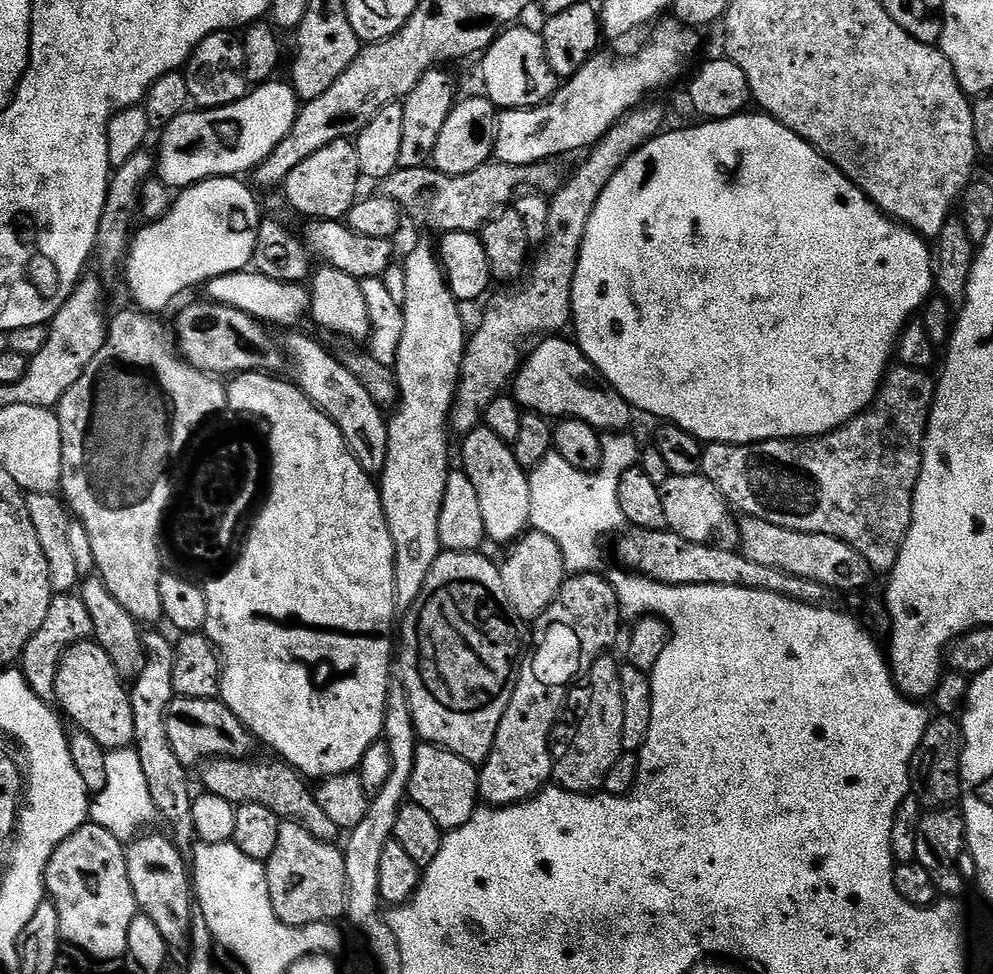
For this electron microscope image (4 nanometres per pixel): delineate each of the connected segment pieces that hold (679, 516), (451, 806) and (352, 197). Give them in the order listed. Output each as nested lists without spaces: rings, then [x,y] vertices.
[[[670,474],[666,482],[660,485],[660,493],[666,506],[666,522],[671,531],[682,534],[682,538],[690,542],[702,542],[706,546],[735,549],[741,547],[740,520],[737,513],[722,494],[722,490],[718,490],[718,486],[714,486],[708,476]]]
[[[420,742],[414,754],[414,770],[410,774],[407,799],[422,806],[445,833],[466,826],[478,810],[480,798],[480,773],[477,765],[450,750],[431,742]]]
[[[347,139],[330,142],[330,146],[322,146],[322,150],[318,150],[318,154],[310,154],[310,158],[306,158],[306,162],[294,166],[294,170],[290,170],[290,178],[286,178],[286,182],[282,186],[282,193],[284,192],[284,196],[293,210],[300,216],[309,216],[307,218],[309,221],[343,221],[347,217],[348,211],[356,205],[358,199],[356,191],[359,190],[360,184],[362,185],[362,177],[358,166],[356,145],[351,139]]]

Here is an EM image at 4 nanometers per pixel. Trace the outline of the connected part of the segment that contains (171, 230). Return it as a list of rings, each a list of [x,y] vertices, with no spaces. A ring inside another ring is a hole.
[[[210,178],[198,182],[186,189],[181,195],[179,193],[173,199],[173,204],[162,219],[145,223],[143,225],[144,228],[140,229],[139,227],[135,231],[135,234],[129,241],[128,257],[124,263],[124,275],[126,274],[128,288],[133,298],[131,301],[135,307],[143,312],[151,312],[153,314],[163,313],[162,310],[169,306],[171,300],[184,293],[186,290],[198,284],[200,284],[200,286],[205,285],[208,281],[228,273],[245,271],[247,267],[251,265],[253,252],[257,246],[257,231],[260,228],[262,213],[260,213],[258,202],[254,196],[255,191],[250,186],[249,188],[244,183],[234,178]]]

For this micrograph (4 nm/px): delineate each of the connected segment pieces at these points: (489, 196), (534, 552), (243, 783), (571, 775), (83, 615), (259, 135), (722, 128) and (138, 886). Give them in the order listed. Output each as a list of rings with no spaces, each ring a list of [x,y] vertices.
[[[489,162],[478,166],[478,170],[473,170],[471,174],[462,174],[461,176],[447,176],[437,172],[435,168],[397,168],[394,174],[390,174],[382,182],[383,195],[394,198],[398,206],[409,217],[416,220],[428,220],[432,228],[437,228],[437,233],[445,232],[475,232],[479,233],[484,225],[501,211],[505,206],[513,203],[514,197],[521,191],[520,188],[525,184],[525,189],[541,194],[551,194],[560,189],[562,176],[552,169],[551,163],[531,164],[525,168],[510,166],[499,162]]]
[[[528,530],[507,549],[507,552],[508,557],[505,558],[504,564],[499,565],[499,569],[502,574],[502,586],[508,595],[508,603],[512,605],[512,609],[521,621],[535,622],[554,602],[554,598],[558,598],[558,594],[564,585],[566,579],[564,549],[558,546],[558,542],[554,538],[535,530]]]
[[[235,756],[209,759],[199,769],[199,771],[201,770],[200,780],[204,783],[203,791],[218,794],[237,806],[248,804],[251,800],[264,803],[274,809],[277,816],[291,818],[293,821],[303,824],[320,840],[332,842],[337,839],[335,837],[338,835],[336,824],[330,822],[330,818],[326,818],[326,810],[322,810],[322,806],[318,806],[315,791],[311,787],[308,789],[309,781],[301,773],[280,758],[252,759]]]
[[[612,654],[596,657],[596,659],[592,661],[592,668],[586,674],[586,680],[589,680],[589,682],[592,683],[592,693],[588,696],[588,709],[585,710],[584,717],[581,718],[580,725],[576,728],[576,737],[573,738],[572,745],[570,745],[561,756],[559,753],[558,759],[555,761],[554,780],[559,787],[565,788],[568,792],[582,792],[588,794],[593,790],[599,789],[601,785],[603,785],[606,774],[610,774],[610,766],[614,766],[614,762],[618,762],[620,753],[625,751],[625,747],[624,739],[622,738],[622,678],[620,677],[620,664],[618,663],[618,660],[615,660],[615,658],[612,657]]]
[[[56,594],[50,602],[50,614],[46,614],[46,622],[38,626],[38,634],[26,642],[24,652],[18,661],[19,671],[23,672],[26,682],[42,699],[52,702],[56,698],[56,679],[58,666],[64,651],[77,640],[86,640],[93,635],[90,610],[86,610],[86,602],[82,602],[79,594]]]
[[[269,82],[253,87],[242,99],[221,108],[206,108],[203,110],[185,110],[174,118],[159,133],[160,156],[158,152],[158,176],[164,180],[169,188],[179,190],[184,180],[204,180],[207,176],[236,176],[239,172],[251,173],[265,158],[270,155],[290,134],[290,126],[294,126],[296,115],[302,104],[291,83],[276,84]]]
[[[741,114],[725,120],[700,122],[697,128],[680,128],[677,132],[664,130],[637,150],[618,170],[618,174],[610,178],[610,186],[602,190],[602,198],[598,198],[598,206],[594,206],[594,214],[590,214],[590,222],[586,226],[586,238],[582,242],[578,270],[573,282],[571,323],[576,326],[574,340],[586,354],[586,358],[594,362],[594,366],[604,379],[618,390],[618,394],[622,394],[624,401],[632,405],[633,409],[640,411],[641,408],[642,411],[657,416],[660,422],[677,424],[698,439],[713,444],[759,444],[762,440],[811,438],[824,436],[827,432],[833,432],[836,428],[850,423],[859,412],[864,412],[872,405],[893,363],[891,360],[894,360],[894,353],[897,351],[904,327],[923,309],[934,292],[934,252],[925,237],[915,229],[885,216],[880,211],[880,207],[853,180],[846,178],[846,174],[842,174],[839,166],[831,164],[814,145],[808,144],[798,134],[791,132],[785,124],[778,123],[774,117],[767,114],[748,115]]]
[[[145,831],[145,836],[137,835],[135,839],[127,845],[126,870],[130,874],[130,886],[134,890],[134,898],[143,913],[152,918],[166,942],[170,946],[180,944],[188,936],[188,931],[192,928],[192,900],[194,901],[194,876],[190,871],[189,861],[180,853],[180,848],[175,844],[177,841],[171,835],[163,836],[160,832]]]

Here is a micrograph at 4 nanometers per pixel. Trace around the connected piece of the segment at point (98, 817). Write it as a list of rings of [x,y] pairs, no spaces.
[[[127,746],[111,749],[106,758],[106,786],[101,792],[95,793],[94,799],[91,801],[91,819],[98,826],[110,830],[122,842],[128,842],[133,839],[134,833],[137,830],[145,827],[143,824],[146,823],[151,816],[155,817],[156,815],[157,810],[154,804],[154,798],[150,796],[150,786],[146,786],[146,774],[142,771],[142,762],[138,758],[135,747]]]

